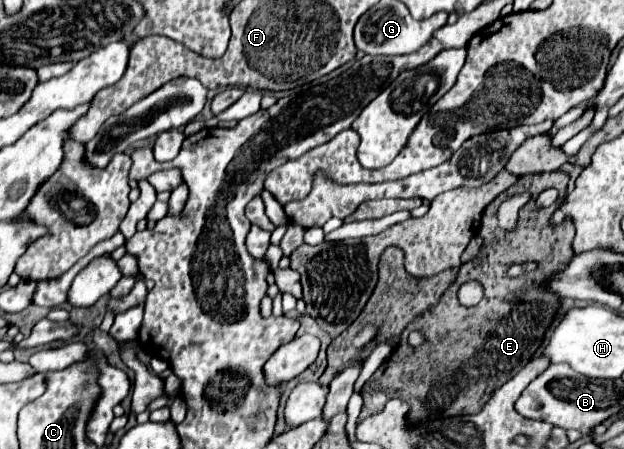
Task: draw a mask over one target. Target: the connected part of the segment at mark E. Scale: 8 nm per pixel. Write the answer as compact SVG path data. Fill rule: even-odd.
M561 171L553 173L537 173L537 175L521 175L519 181L503 191L493 203L489 203L483 213L479 235L483 237L483 247L473 261L461 265L455 283L443 293L439 305L425 311L403 331L399 347L393 355L381 365L373 377L363 387L363 409L359 421L367 415L379 413L381 407L391 399L399 397L409 405L407 419L411 425L417 425L425 419L441 419L441 417L457 417L457 415L473 415L479 413L487 399L501 387L505 381L515 377L519 369L533 357L543 339L545 327L551 323L559 301L553 295L545 295L539 291L539 281L549 277L549 273L557 271L567 259L573 255L573 237L575 227L571 221L565 221L559 227L549 225L549 217L555 207L537 209L535 197L549 187L557 187L561 195L565 195L569 177ZM529 191L531 199L519 211L519 225L511 233L503 233L497 227L497 207L511 195ZM535 261L537 271L533 277L507 277L507 269L511 263L527 263ZM469 279L479 279L485 289L485 297L475 307L463 307L457 301L457 289L461 283ZM409 333L423 333L425 343L419 347L409 347Z

